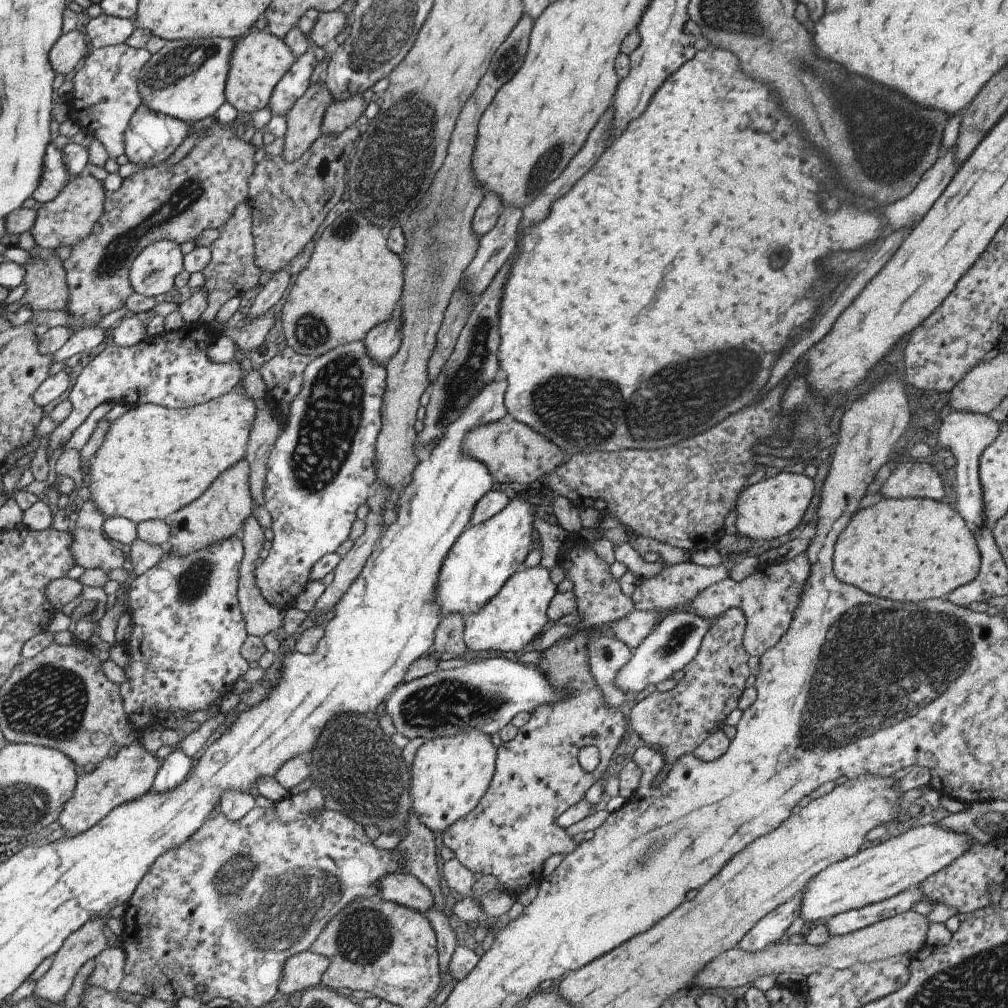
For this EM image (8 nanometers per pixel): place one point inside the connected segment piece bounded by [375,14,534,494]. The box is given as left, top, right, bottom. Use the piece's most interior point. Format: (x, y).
(440, 244)

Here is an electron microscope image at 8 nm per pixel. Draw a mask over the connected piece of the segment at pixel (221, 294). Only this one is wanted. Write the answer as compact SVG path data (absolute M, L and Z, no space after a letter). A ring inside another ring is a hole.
M244 201L240 203L229 221L221 226L220 236L208 247L211 252L210 262L202 271L205 276L205 285L200 288L207 292L208 306L200 318L201 324L211 323L216 320L218 309L232 297L243 296L247 290L253 288L258 282L262 271L256 266L254 255L255 246L252 236L253 218L251 217L251 208Z

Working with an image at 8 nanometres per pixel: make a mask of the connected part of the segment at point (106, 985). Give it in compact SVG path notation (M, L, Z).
M107 947L95 956L95 968L87 978L90 987L100 987L105 991L119 990L125 977L126 955L122 948Z

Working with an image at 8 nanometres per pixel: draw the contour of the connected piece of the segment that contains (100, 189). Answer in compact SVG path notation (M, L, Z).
M92 175L70 179L62 190L59 190L56 198L43 203L36 211L34 226L31 228L35 244L46 250L55 250L62 245L74 246L91 233L104 212L107 196L103 183Z

